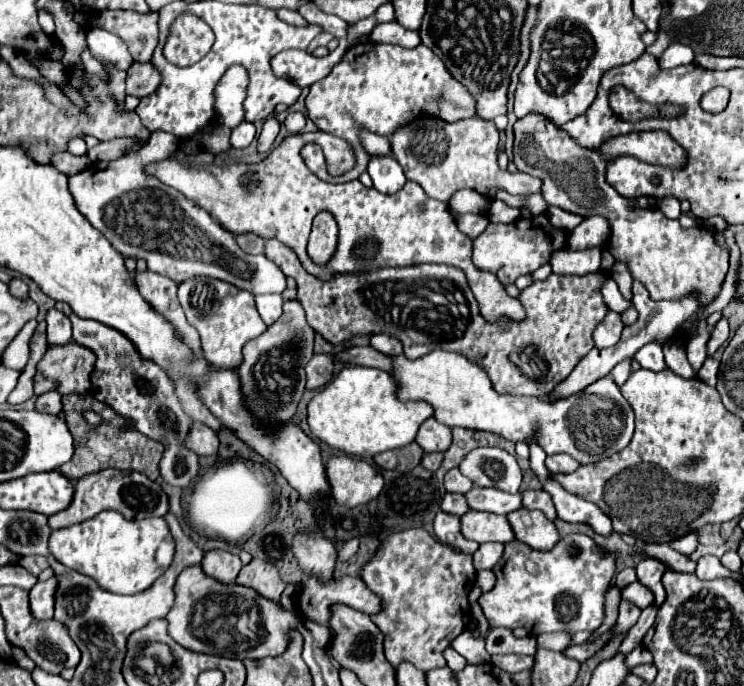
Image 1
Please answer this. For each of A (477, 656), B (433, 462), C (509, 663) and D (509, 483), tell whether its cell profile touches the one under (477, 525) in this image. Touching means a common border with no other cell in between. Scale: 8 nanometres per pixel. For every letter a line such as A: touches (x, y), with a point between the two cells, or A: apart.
A: apart
B: apart
C: apart
D: apart

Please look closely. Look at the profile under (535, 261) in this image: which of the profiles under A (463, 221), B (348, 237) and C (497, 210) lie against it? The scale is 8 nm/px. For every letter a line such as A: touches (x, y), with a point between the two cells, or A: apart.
A: touches (481, 232)
B: touches (484, 269)
C: touches (505, 222)

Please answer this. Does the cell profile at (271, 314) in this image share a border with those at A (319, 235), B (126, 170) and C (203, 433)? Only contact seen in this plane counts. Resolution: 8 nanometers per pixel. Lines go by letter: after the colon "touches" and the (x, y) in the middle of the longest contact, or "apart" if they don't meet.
A: apart
B: touches (268, 293)
C: apart

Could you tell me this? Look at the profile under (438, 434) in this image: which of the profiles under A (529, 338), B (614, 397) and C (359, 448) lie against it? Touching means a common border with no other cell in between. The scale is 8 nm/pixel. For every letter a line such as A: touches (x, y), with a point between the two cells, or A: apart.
A: apart
B: touches (441, 422)
C: touches (419, 426)

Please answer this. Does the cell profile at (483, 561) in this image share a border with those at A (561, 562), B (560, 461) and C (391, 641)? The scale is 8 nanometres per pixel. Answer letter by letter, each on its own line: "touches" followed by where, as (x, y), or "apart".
A: touches (501, 557)
B: apart
C: touches (473, 564)

